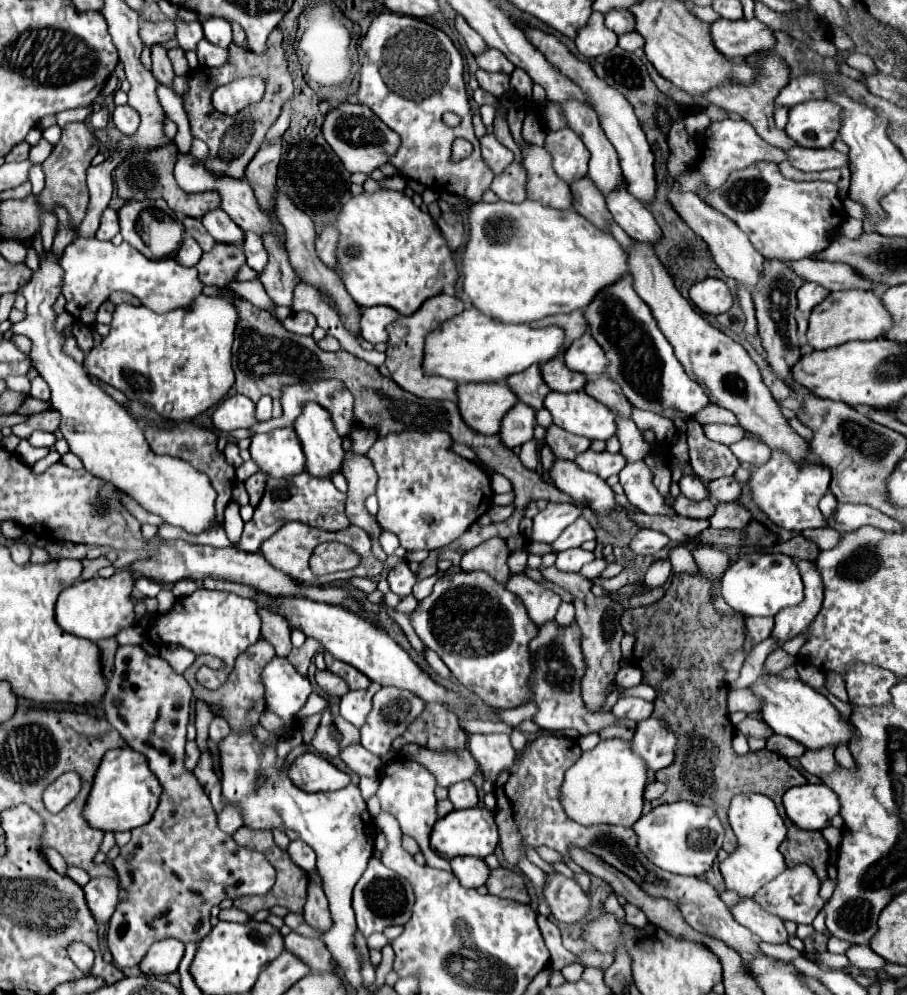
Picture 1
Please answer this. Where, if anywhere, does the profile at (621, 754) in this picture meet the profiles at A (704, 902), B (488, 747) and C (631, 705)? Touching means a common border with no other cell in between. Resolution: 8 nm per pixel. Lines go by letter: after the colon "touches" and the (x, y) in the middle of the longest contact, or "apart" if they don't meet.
A: touches (571, 817)
B: apart
C: apart

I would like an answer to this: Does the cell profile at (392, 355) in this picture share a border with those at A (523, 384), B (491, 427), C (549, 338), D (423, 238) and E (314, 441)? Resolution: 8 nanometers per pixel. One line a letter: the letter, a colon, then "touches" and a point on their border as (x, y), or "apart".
A: apart
B: touches (457, 393)
C: touches (424, 351)
D: touches (421, 305)
E: apart

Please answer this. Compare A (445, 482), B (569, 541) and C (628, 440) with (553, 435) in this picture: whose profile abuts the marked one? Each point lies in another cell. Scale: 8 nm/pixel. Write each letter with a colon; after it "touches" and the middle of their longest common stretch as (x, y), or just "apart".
A: apart
B: apart
C: apart

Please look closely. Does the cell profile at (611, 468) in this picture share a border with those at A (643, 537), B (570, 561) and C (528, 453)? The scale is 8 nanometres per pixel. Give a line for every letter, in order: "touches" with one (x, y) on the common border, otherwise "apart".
A: apart
B: apart
C: apart

